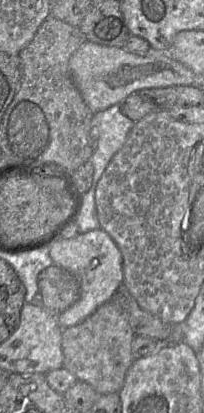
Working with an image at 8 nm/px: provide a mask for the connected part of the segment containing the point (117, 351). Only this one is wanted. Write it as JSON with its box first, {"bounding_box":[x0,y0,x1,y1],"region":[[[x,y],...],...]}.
{"bounding_box":[63,300,135,395],"region":[[[110,300],[81,323],[63,328],[63,367],[77,380],[90,384],[98,395],[118,393],[135,358],[131,344],[135,334],[121,306]]]}

